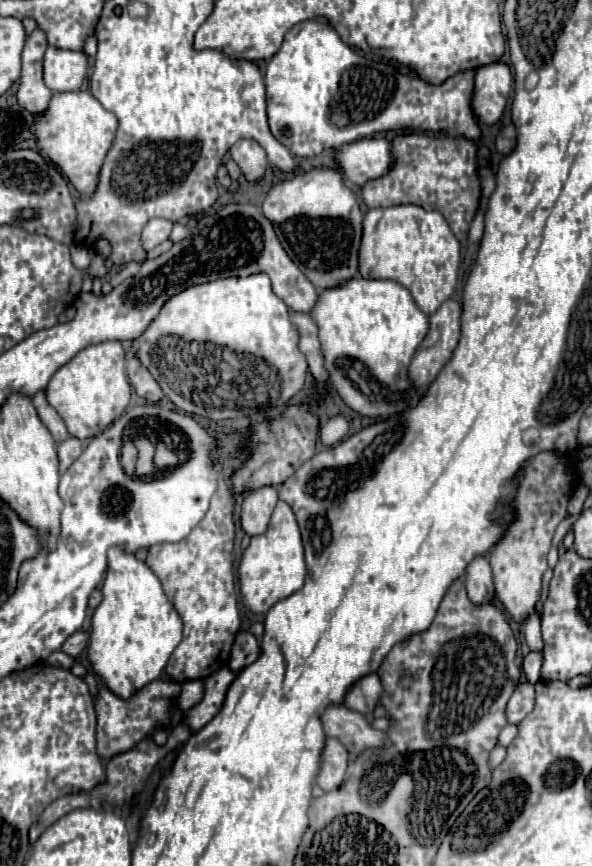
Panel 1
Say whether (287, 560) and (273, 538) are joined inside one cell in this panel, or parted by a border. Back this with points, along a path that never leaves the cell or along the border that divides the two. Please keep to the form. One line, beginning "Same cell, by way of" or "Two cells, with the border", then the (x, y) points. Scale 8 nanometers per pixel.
Same cell, by way of (281, 550)

